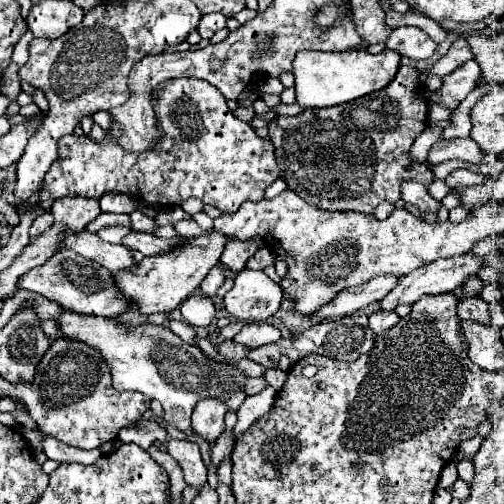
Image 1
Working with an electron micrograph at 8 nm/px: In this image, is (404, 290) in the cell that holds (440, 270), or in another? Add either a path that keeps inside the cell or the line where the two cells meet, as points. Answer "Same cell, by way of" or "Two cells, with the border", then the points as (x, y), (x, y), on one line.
Same cell, by way of (406, 291)

